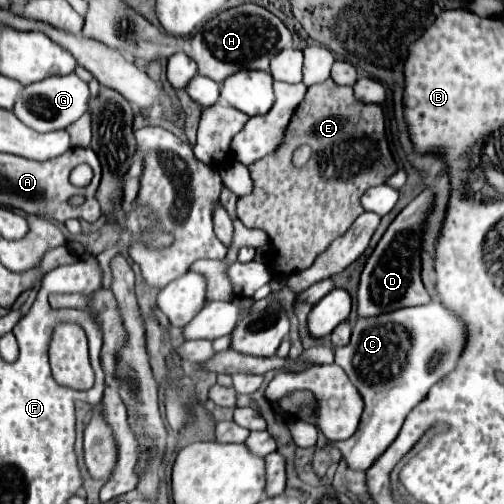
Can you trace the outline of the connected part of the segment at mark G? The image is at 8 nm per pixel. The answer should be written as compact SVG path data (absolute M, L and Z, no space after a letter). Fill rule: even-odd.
M75 73L63 75L63 77L49 77L39 83L25 85L21 93L17 95L17 101L13 105L13 113L31 129L39 133L55 131L55 129L67 129L71 123L75 123L83 113L89 109L89 87L85 81L81 81Z

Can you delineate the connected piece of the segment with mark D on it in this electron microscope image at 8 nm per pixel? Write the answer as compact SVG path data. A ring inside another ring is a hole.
M425 189L421 195L417 195L389 225L373 253L367 257L367 263L361 271L359 287L357 287L357 313L359 317L373 317L381 313L389 313L403 307L413 305L425 305L431 301L427 295L423 283L421 283L421 259L419 259L419 247L421 247L421 229L425 215L431 205L431 191Z

